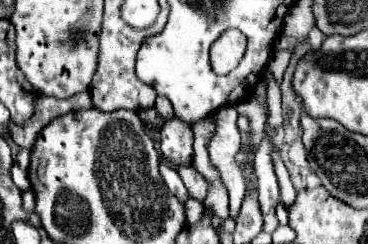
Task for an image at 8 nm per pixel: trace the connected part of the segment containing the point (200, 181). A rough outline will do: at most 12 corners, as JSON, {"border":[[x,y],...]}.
{"border":[[178,165],[188,193],[204,201],[210,183],[196,167]]}

